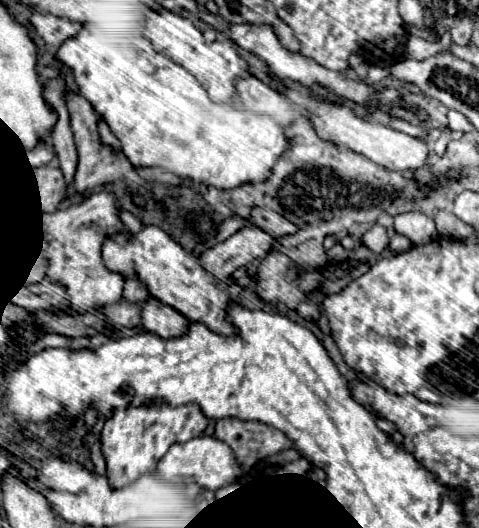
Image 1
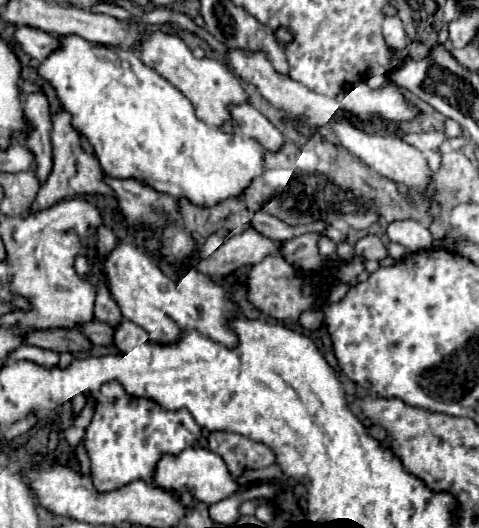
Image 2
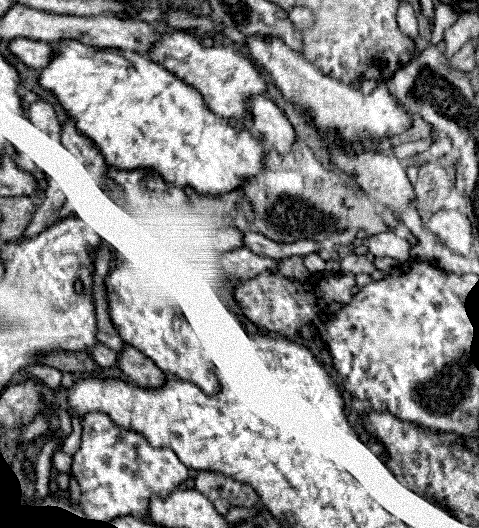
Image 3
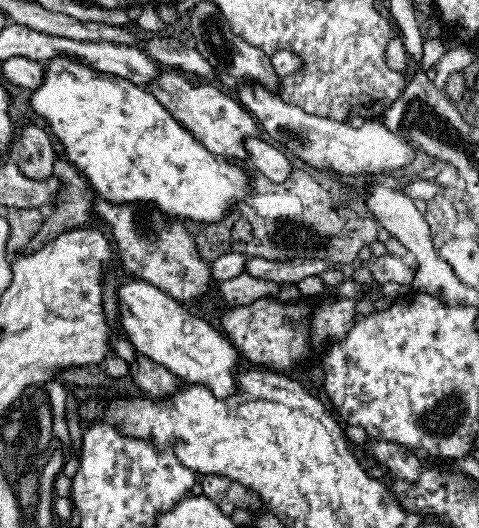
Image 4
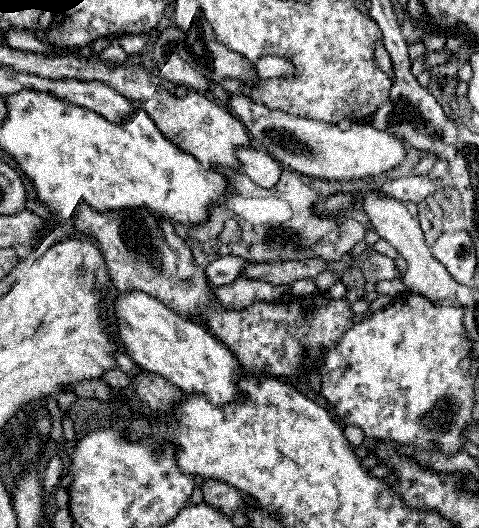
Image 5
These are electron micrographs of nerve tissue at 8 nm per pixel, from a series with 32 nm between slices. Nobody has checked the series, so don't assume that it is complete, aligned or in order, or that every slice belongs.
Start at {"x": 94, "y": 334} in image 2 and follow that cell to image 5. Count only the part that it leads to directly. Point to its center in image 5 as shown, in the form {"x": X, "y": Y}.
{"x": 116, "y": 379}

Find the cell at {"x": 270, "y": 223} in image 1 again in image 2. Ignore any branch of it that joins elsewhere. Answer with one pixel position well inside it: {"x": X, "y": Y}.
{"x": 266, "y": 223}

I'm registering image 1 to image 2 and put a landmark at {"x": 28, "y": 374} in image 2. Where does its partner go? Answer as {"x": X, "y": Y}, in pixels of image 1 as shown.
{"x": 58, "y": 364}

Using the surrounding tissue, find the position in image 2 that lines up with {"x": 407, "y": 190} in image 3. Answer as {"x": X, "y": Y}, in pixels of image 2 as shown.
{"x": 431, "y": 179}

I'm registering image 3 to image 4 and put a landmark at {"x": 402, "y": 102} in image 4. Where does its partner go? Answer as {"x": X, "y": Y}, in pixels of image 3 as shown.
{"x": 413, "y": 69}

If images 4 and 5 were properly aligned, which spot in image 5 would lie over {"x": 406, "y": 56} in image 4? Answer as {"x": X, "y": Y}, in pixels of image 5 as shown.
{"x": 390, "y": 55}

